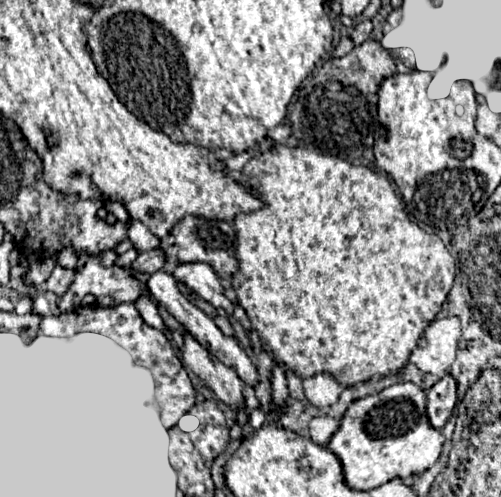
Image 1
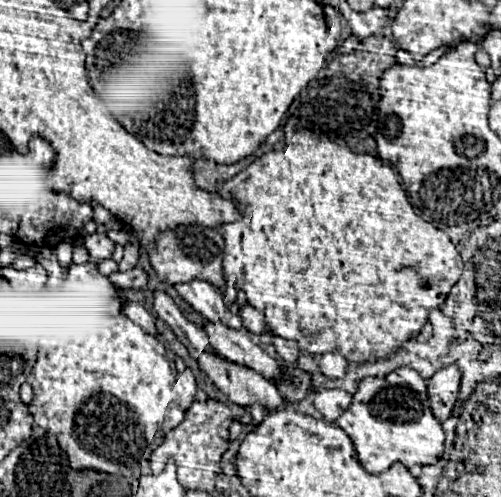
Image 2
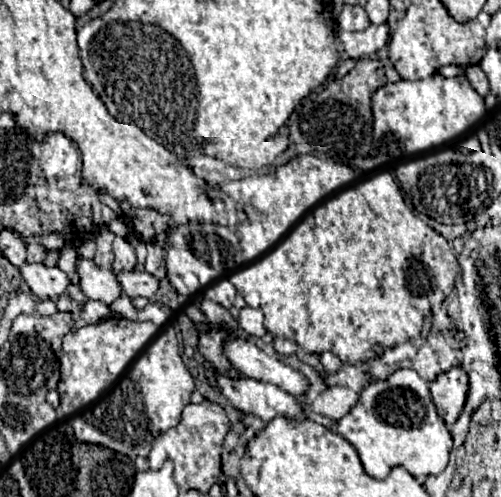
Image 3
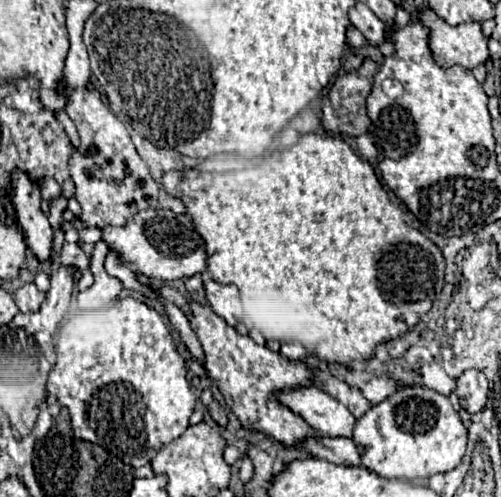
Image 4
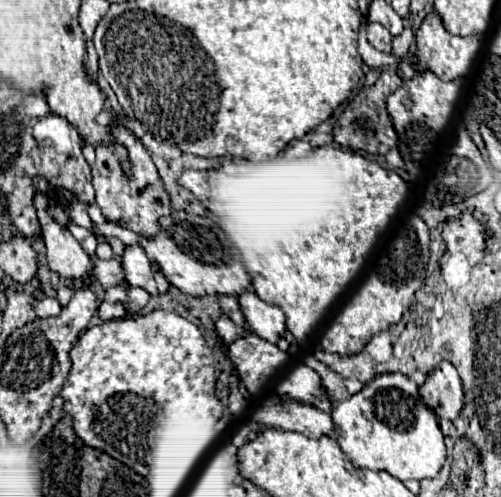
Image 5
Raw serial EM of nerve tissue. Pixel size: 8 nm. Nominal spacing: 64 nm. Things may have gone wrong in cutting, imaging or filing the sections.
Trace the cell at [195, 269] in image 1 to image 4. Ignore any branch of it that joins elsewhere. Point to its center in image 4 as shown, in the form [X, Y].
[225, 301]

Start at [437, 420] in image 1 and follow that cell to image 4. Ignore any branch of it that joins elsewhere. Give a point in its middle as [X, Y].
[471, 388]

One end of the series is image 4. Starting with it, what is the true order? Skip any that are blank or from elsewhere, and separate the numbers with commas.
4, 5, 3, 2, 1

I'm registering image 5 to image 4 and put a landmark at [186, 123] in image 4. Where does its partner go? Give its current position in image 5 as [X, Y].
[192, 124]

